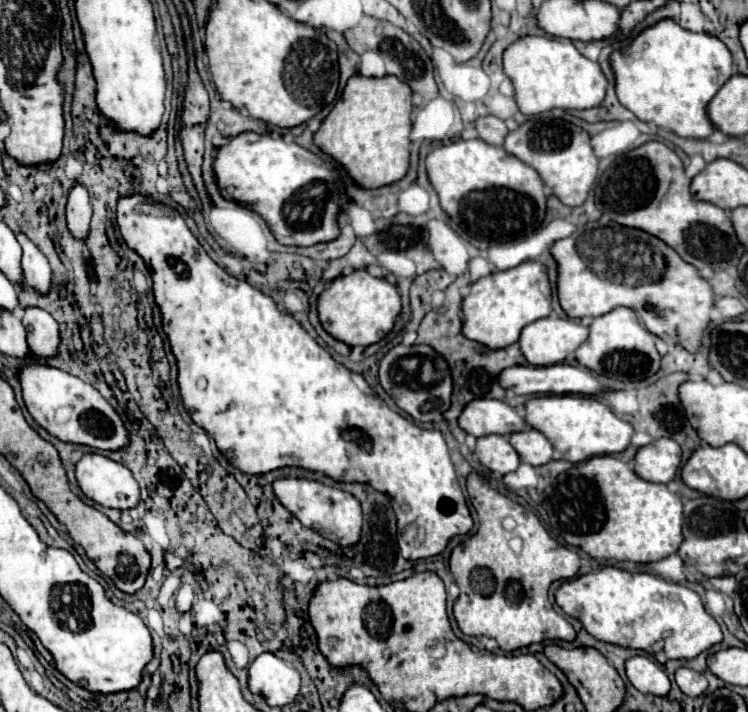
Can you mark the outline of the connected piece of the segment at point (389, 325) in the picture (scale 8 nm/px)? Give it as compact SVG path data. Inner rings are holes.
M354 270L350 275L336 278L332 286L320 294L318 314L324 330L336 340L348 346L370 346L392 332L396 320L402 316L402 300L396 284L376 278L366 270Z

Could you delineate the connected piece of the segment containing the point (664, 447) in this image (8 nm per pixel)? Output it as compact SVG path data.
M660 438L640 448L634 464L634 470L640 478L656 484L668 484L678 474L678 468L682 464L682 450L678 448L678 444L674 444L674 440Z

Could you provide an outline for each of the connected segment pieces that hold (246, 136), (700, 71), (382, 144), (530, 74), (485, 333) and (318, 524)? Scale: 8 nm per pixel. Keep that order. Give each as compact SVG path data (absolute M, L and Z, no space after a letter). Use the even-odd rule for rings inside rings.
M242 132L218 150L214 172L222 196L254 208L280 244L312 246L340 236L338 214L348 204L342 174L336 166L330 166L330 162L320 160L296 142L286 142L280 134L272 132Z
M662 20L656 26L644 30L630 46L630 56L624 58L618 52L610 56L612 70L616 74L616 94L622 106L636 114L638 120L656 124L660 128L670 128L682 138L708 138L716 132L714 124L708 118L708 104L724 82L732 76L732 54L718 38L710 34L696 34L680 28L674 20Z
M352 76L332 112L314 134L314 144L338 160L362 188L380 188L402 180L410 168L412 92L396 76Z
M526 36L504 52L504 72L516 88L516 104L522 114L542 114L554 108L588 110L598 108L606 96L608 80L598 62L588 60L570 40Z
M522 262L506 272L484 276L470 286L470 292L462 302L462 310L462 334L468 340L486 344L488 348L506 348L520 338L524 326L550 316L552 284L548 278L548 268L542 262Z
M278 478L272 484L276 498L308 528L320 532L324 538L338 542L340 546L352 546L360 538L362 530L362 508L360 502L334 486L326 486L318 480L308 478Z

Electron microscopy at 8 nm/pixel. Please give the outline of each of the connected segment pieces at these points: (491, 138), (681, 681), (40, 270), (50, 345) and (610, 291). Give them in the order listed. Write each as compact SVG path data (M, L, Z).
M484 116L484 118L478 118L476 120L476 130L480 134L480 138L492 146L502 146L504 144L504 138L508 136L508 128L506 124L496 118L496 116Z
M678 668L676 684L682 688L682 692L686 692L686 696L702 696L708 688L706 678L692 668Z
M18 234L16 236L24 254L22 254L22 270L24 270L24 280L30 288L34 288L36 292L50 292L50 284L52 284L52 268L50 262L46 260L46 256L24 236Z
M26 308L22 316L22 324L28 332L28 346L32 356L48 360L58 356L58 322L40 308Z
M610 222L610 226L602 226L596 230L576 230L572 236L558 240L552 246L552 254L558 262L558 298L570 318L598 318L618 306L626 306L632 308L642 324L662 340L672 340L692 354L700 350L700 342L710 324L710 312L718 296L714 294L710 282L698 274L696 266L684 262L666 242L650 236L648 232Z

